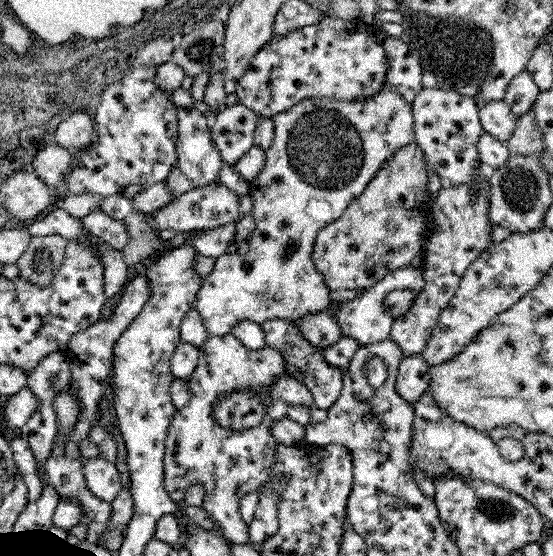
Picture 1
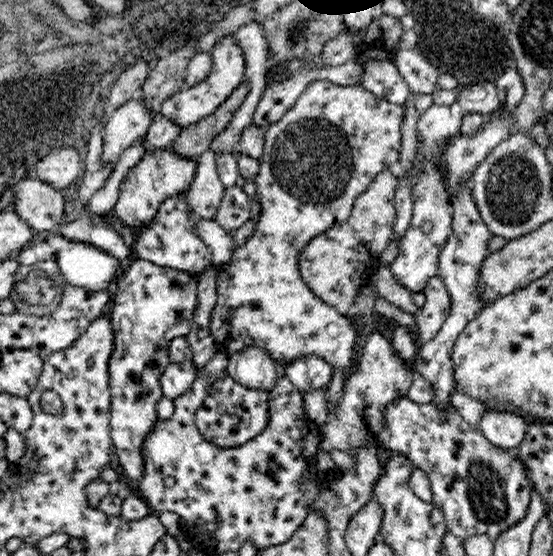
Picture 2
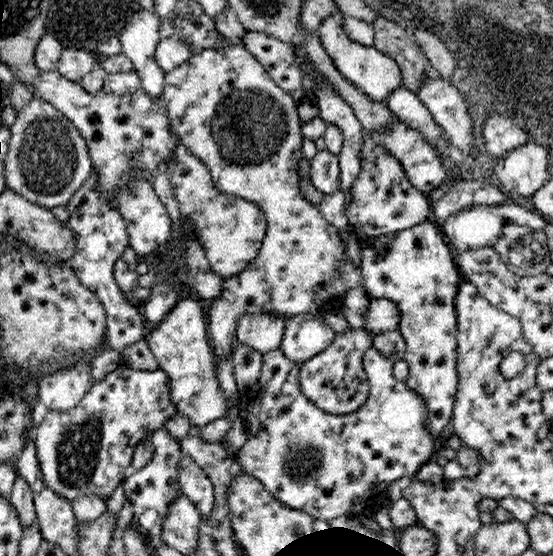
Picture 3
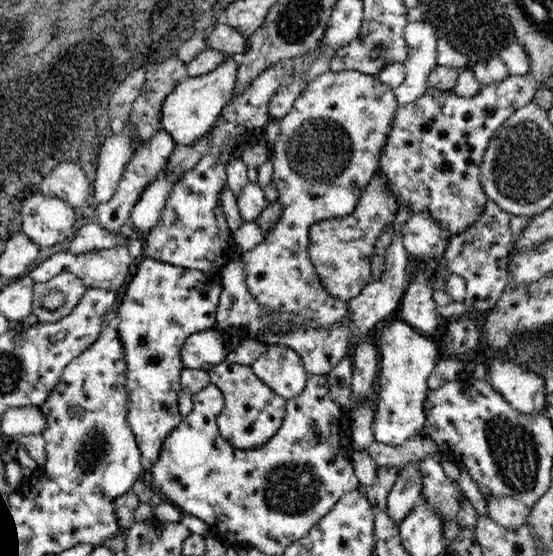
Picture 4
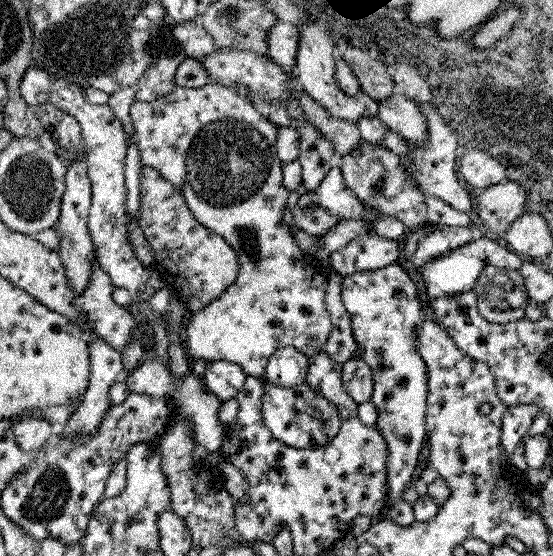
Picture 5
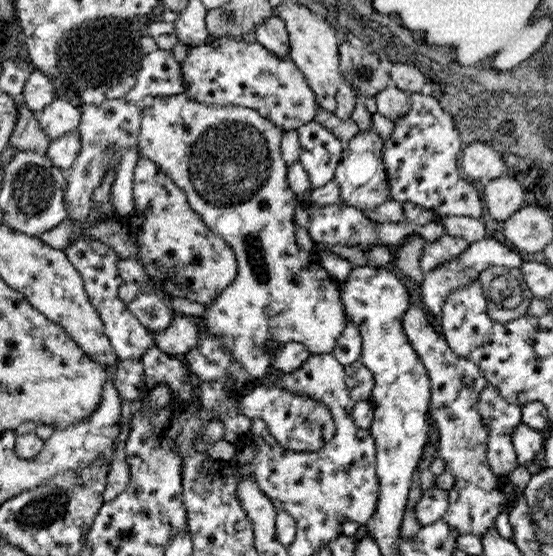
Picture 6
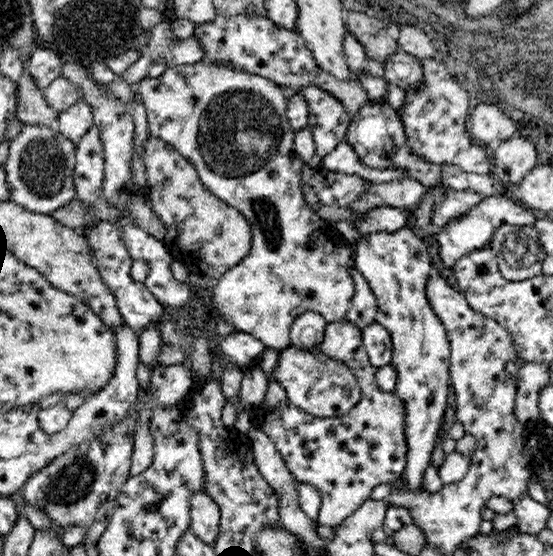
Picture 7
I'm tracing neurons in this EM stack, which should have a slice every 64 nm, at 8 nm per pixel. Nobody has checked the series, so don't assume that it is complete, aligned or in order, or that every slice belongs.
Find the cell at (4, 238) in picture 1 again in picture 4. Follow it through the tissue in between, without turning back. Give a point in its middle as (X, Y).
(16, 302)

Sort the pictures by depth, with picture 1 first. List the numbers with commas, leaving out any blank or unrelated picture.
1, 6, 7, 5, 2, 3, 4

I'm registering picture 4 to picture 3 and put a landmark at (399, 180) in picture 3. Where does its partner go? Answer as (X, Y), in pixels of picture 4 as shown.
(172, 217)

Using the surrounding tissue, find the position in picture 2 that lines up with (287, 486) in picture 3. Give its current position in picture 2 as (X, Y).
(279, 520)

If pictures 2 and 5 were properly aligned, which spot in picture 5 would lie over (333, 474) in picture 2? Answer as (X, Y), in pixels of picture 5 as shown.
(201, 474)

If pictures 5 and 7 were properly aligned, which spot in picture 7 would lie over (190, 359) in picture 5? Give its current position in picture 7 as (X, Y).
(209, 331)

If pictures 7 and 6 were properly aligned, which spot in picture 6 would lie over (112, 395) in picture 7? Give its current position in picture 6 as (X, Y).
(90, 418)

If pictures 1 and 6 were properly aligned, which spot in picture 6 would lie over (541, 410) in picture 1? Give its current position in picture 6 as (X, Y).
(0, 412)

